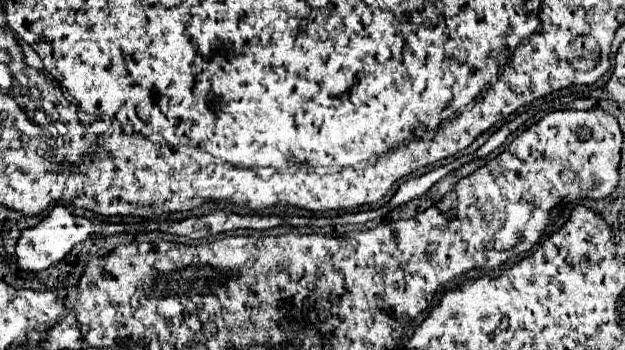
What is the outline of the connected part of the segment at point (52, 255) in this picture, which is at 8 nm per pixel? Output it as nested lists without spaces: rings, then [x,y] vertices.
[[[57,205],[52,208],[50,216],[46,216],[38,226],[34,228],[26,228],[20,232],[18,244],[16,244],[16,256],[18,256],[18,266],[26,272],[40,272],[46,270],[54,264],[58,264],[78,242],[94,236],[94,234],[102,234],[102,236],[110,236],[110,234],[118,234],[118,232],[128,232],[126,224],[114,224],[114,222],[96,222],[92,218],[86,216],[74,216],[72,212],[68,212],[65,206]]]

